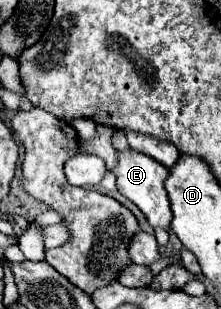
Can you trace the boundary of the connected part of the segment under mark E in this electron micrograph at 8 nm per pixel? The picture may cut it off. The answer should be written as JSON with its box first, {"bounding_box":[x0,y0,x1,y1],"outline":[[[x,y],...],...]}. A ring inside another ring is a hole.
{"bounding_box":[114,149,172,229],"outline":[[[126,149],[126,151],[118,151],[116,155],[116,167],[114,167],[114,175],[116,175],[116,187],[118,191],[128,197],[134,205],[138,205],[138,209],[146,215],[148,223],[154,223],[154,225],[160,225],[160,227],[166,227],[168,229],[168,223],[172,219],[172,213],[170,213],[170,201],[168,201],[168,195],[166,195],[166,189],[164,189],[164,181],[168,177],[168,169],[158,163],[156,159],[136,151],[136,149]]]}

